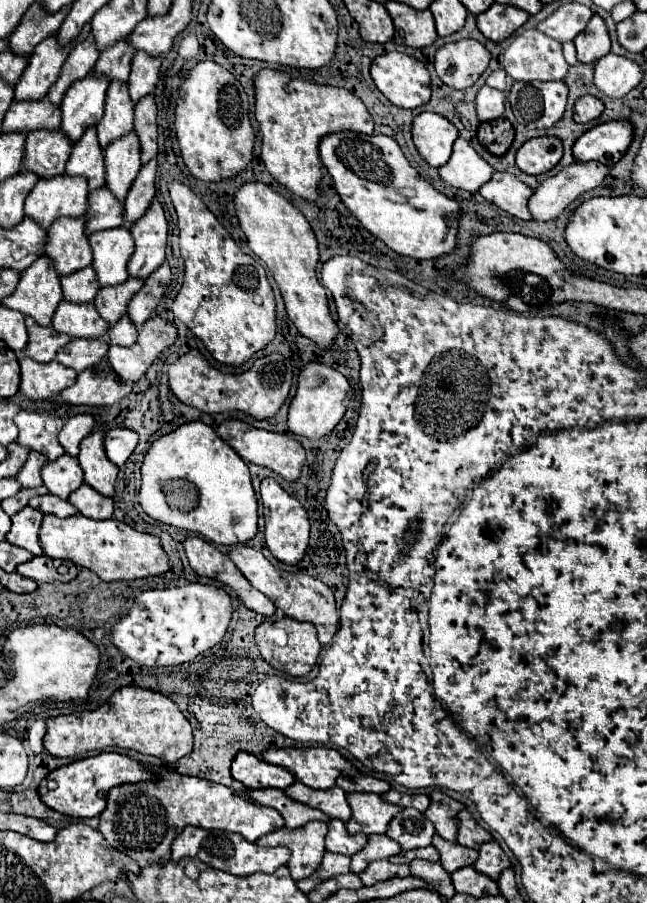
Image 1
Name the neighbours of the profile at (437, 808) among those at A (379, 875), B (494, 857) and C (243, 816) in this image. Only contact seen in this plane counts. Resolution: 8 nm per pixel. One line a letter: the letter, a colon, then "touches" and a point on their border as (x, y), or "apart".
A: apart
B: apart
C: apart

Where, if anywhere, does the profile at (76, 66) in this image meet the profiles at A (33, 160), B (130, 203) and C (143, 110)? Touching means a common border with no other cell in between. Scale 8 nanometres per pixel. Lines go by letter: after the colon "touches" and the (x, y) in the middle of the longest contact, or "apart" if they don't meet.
A: apart
B: apart
C: apart

